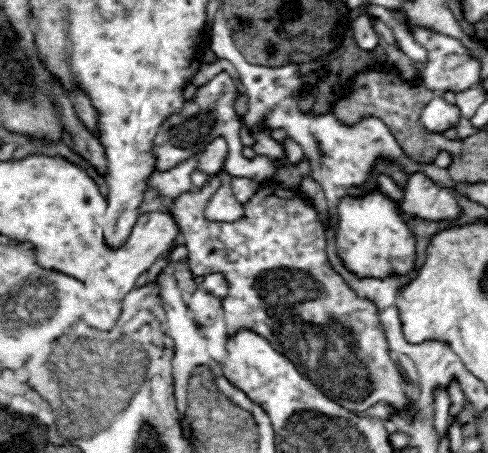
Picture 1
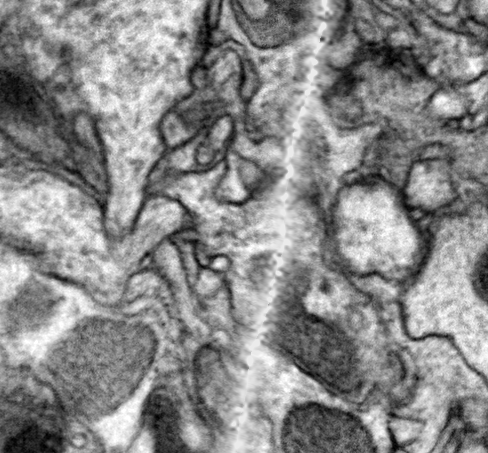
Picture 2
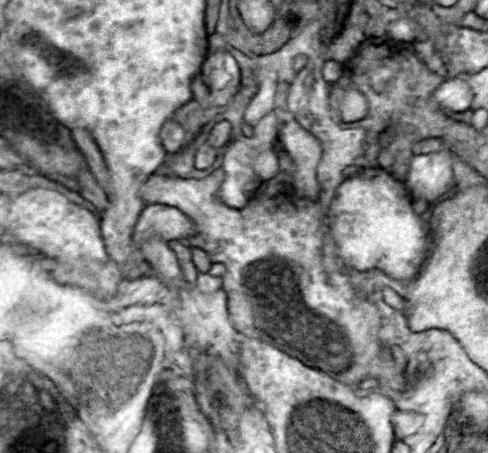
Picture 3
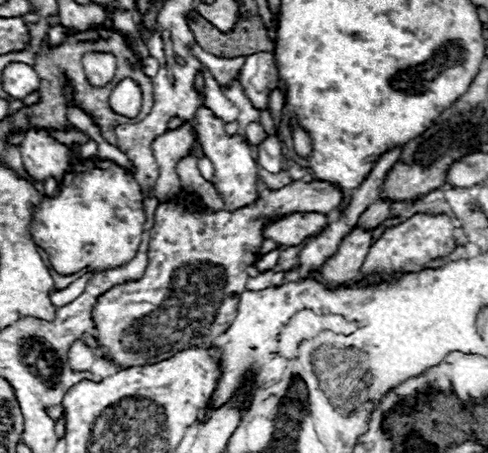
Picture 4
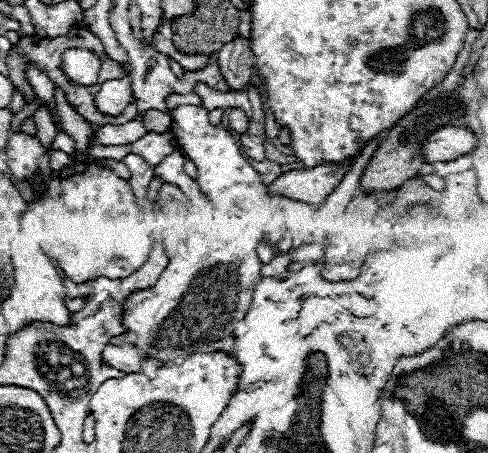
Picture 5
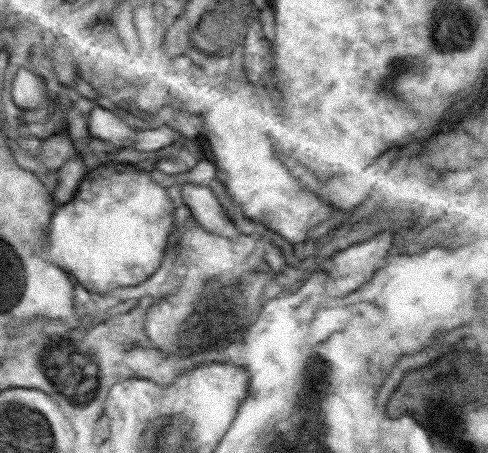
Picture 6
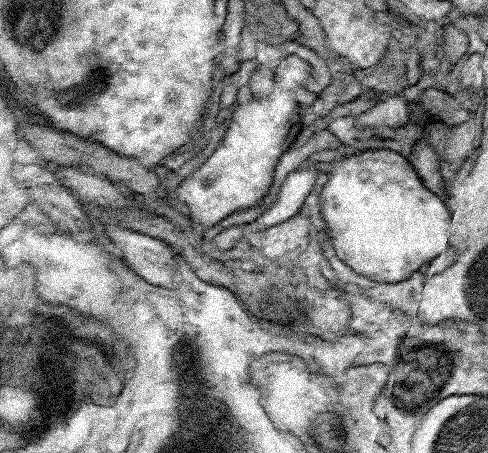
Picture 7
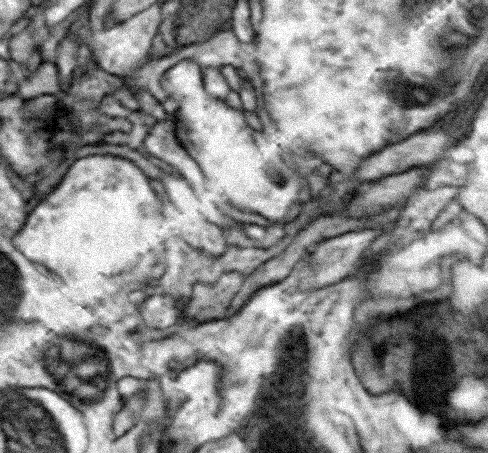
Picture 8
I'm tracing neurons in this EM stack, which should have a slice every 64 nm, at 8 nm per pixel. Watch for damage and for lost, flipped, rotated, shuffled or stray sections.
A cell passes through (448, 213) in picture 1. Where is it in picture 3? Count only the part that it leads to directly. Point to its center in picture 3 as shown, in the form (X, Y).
(430, 174)

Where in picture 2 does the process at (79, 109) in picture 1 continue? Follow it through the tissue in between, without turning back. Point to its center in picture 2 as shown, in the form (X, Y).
(82, 126)

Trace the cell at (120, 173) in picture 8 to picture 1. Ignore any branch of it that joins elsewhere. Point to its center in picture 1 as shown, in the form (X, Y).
(373, 241)

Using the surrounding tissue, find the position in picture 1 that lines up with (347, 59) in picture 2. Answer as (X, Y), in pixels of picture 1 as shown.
(346, 65)

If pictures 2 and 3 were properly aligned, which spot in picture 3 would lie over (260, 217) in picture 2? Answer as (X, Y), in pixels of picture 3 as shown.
(256, 223)

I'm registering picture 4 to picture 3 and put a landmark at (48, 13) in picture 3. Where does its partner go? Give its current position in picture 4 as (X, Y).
(435, 27)

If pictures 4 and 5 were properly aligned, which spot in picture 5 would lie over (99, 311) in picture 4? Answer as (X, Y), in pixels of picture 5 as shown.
(117, 315)

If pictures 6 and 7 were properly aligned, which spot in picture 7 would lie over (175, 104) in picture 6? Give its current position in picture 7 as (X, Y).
(322, 94)

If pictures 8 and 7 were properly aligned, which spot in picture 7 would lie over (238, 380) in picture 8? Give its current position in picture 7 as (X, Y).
(249, 381)

